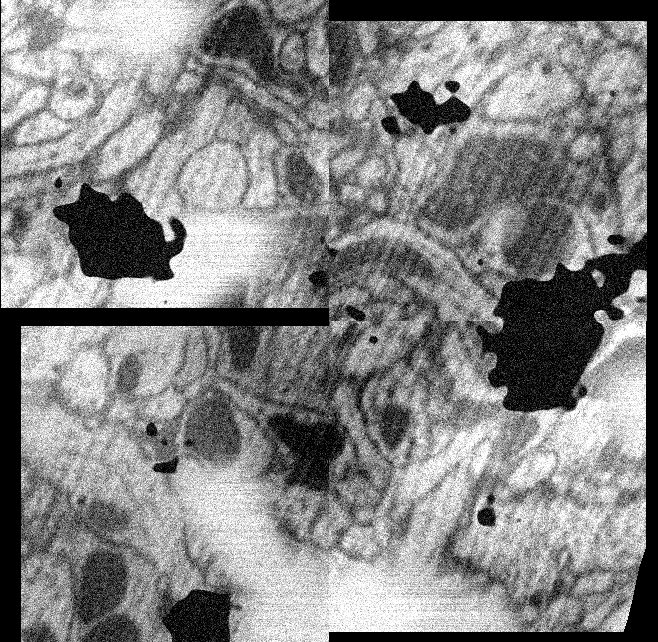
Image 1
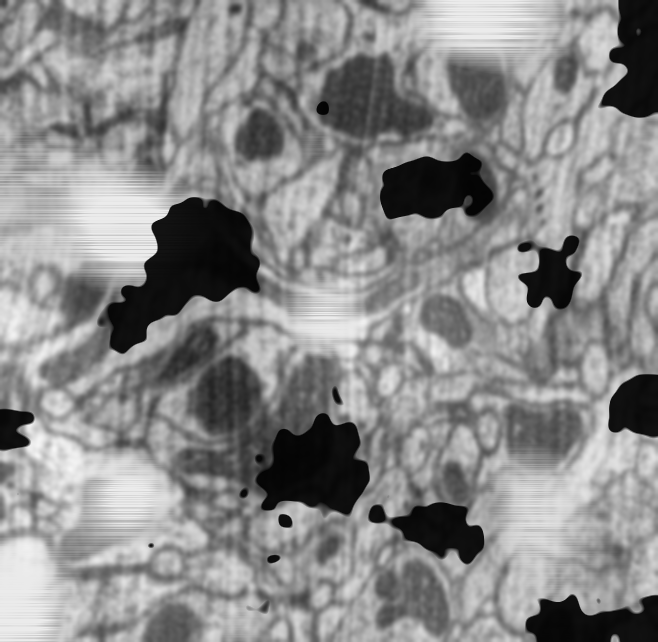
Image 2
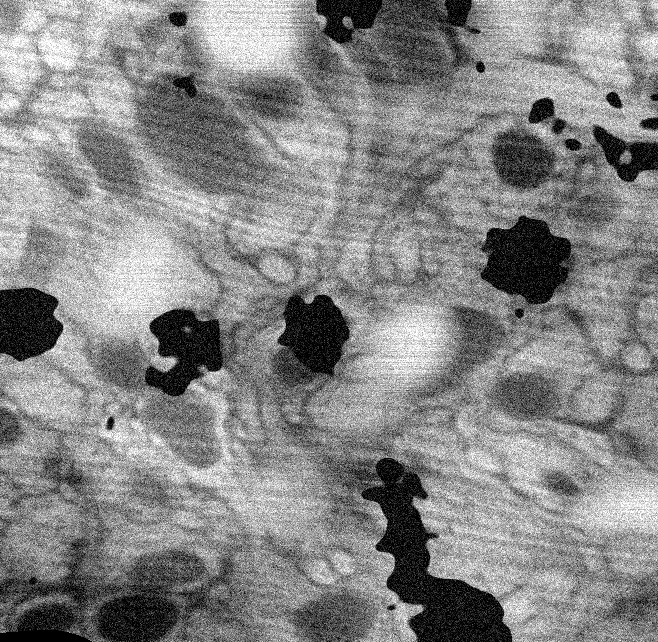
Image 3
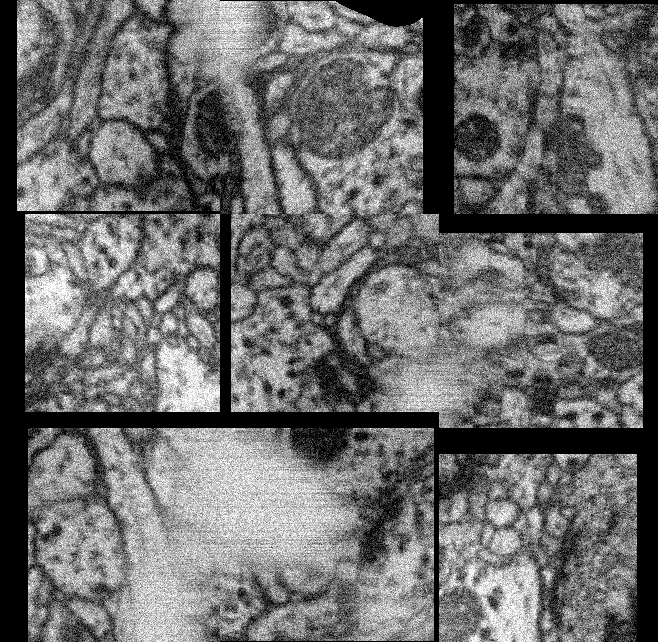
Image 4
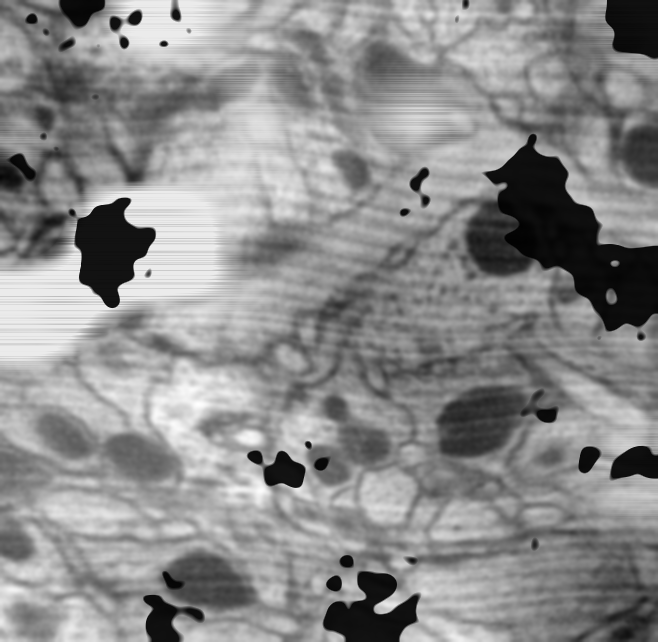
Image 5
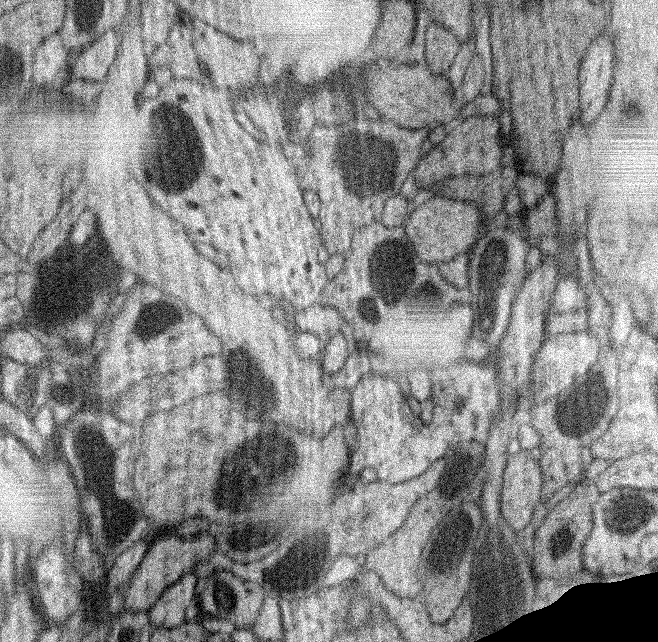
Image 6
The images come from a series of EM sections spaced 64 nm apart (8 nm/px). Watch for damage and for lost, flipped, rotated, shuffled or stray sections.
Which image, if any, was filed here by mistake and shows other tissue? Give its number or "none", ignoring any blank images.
4

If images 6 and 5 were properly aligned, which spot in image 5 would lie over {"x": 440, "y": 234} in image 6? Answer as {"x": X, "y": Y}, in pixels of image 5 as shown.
{"x": 382, "y": 493}

